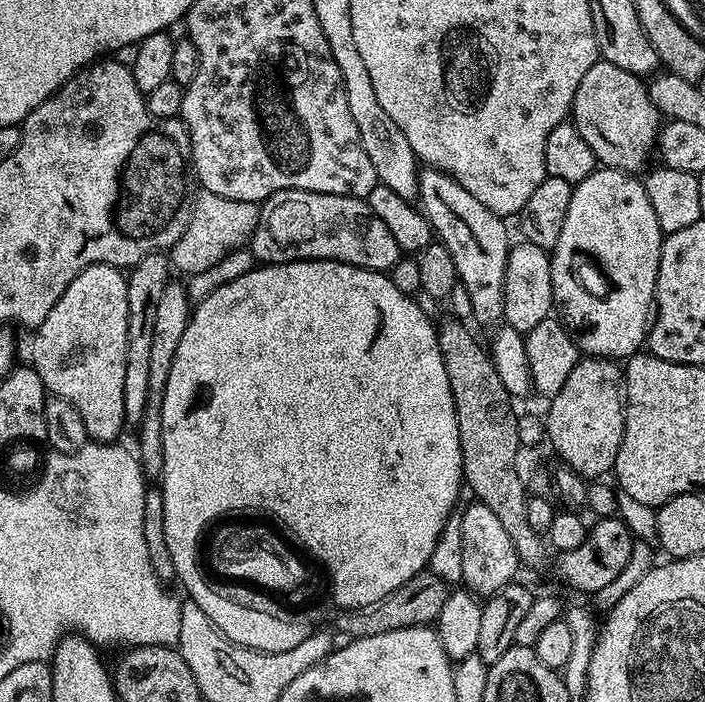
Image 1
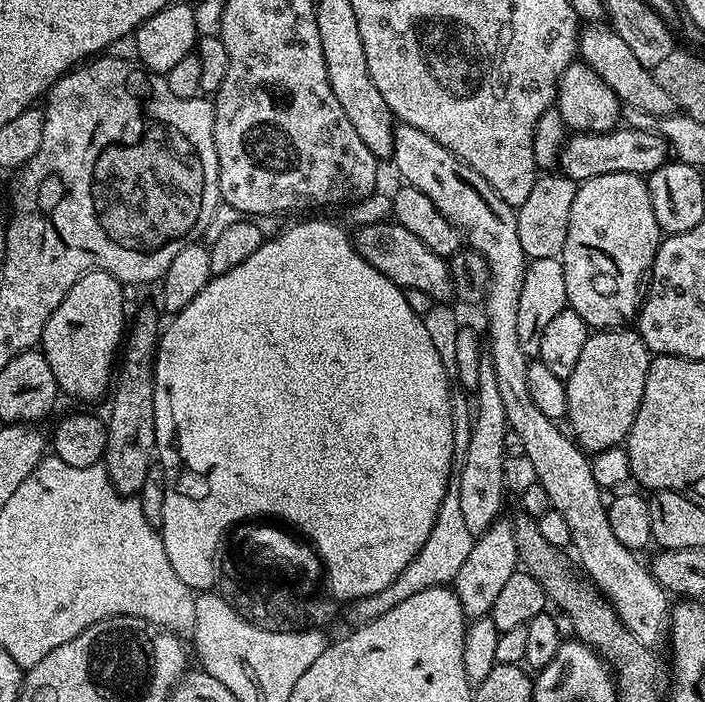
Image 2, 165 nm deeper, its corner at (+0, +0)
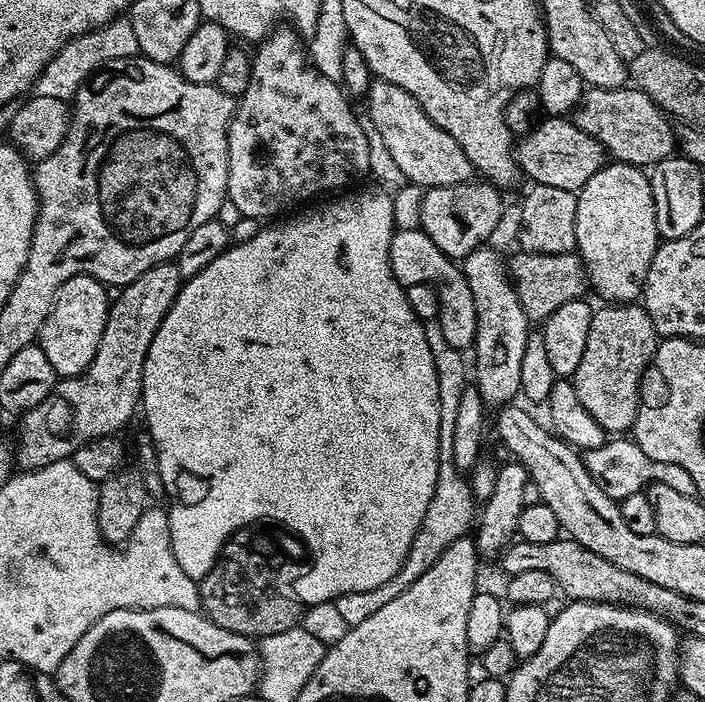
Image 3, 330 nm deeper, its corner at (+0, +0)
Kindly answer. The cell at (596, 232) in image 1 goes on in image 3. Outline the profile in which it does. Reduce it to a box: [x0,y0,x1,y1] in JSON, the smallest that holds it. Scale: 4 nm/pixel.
[574,163,661,304]

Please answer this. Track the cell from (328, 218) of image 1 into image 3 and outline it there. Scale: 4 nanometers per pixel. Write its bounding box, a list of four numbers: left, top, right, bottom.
[388,227,477,350]

